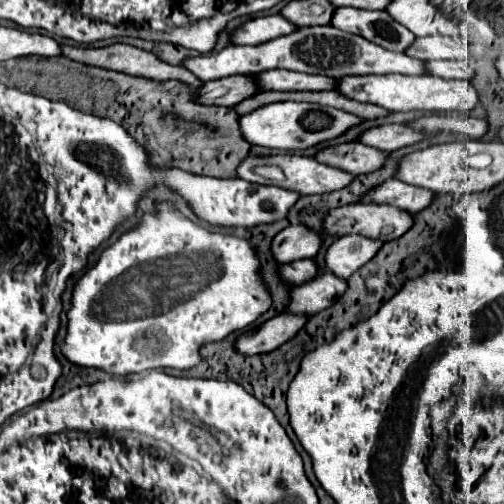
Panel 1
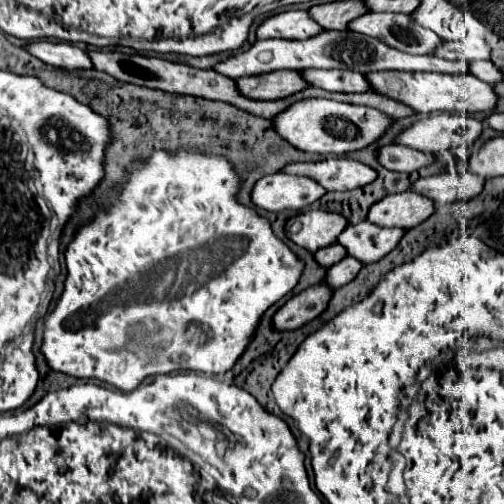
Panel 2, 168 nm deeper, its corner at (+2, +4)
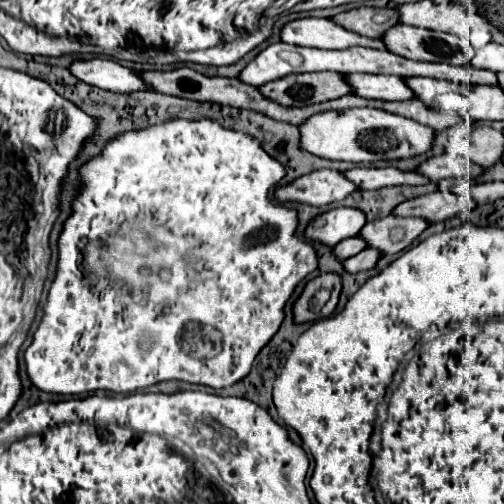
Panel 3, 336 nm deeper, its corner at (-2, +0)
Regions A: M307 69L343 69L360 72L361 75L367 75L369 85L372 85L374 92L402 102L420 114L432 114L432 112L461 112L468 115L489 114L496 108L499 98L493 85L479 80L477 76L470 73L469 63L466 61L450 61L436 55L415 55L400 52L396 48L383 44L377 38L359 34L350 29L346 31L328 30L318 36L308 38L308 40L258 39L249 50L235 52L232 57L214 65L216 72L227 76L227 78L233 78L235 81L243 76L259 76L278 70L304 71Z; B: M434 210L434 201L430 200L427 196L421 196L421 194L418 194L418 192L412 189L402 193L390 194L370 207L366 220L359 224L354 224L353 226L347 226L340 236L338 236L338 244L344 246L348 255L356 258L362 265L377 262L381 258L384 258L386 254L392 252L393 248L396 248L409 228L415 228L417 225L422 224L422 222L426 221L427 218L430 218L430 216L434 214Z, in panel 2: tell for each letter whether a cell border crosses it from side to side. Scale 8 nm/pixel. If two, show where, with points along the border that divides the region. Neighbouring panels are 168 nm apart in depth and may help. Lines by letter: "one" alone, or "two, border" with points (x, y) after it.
A: two, border (469, 73), (377, 69), (366, 74)
B: two, border (366, 219), (377, 225), (403, 227), (406, 230)

